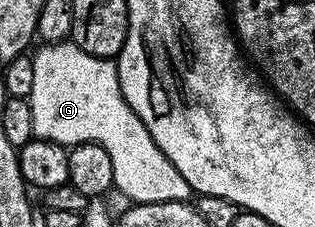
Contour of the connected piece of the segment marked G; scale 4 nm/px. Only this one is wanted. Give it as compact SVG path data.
M64 41L62 43L43 43L36 55L30 56L33 65L33 89L29 102L33 109L33 133L37 139L48 139L59 143L68 149L78 143L96 143L109 153L109 161L113 161L114 190L120 191L132 204L136 203L177 203L192 198L191 186L177 173L177 169L157 149L149 129L129 109L125 97L121 93L119 84L119 69L115 59L102 59L93 57L93 53L85 53L75 43Z

